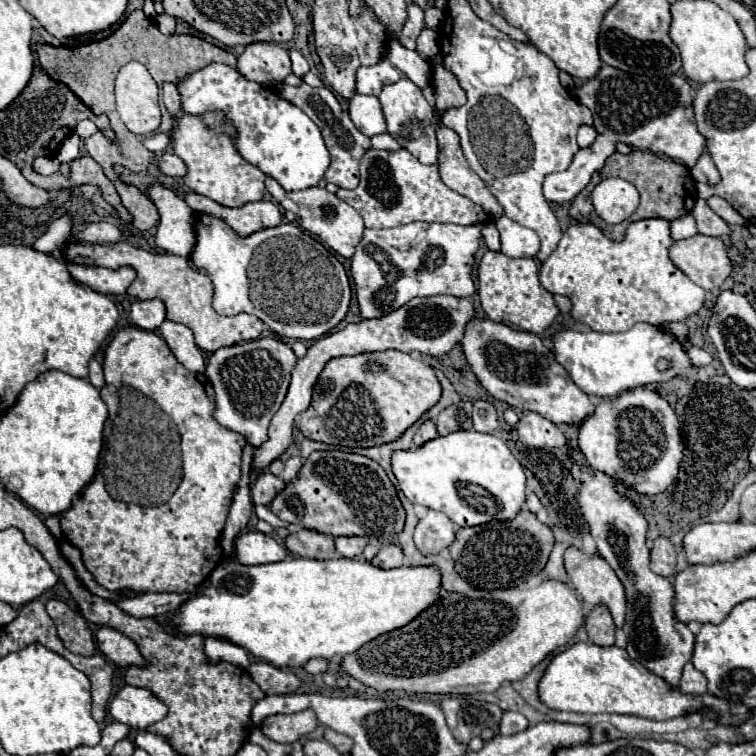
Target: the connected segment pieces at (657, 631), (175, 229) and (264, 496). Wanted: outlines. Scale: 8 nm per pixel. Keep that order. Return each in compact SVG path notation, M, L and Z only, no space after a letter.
M588 463L584 467L574 465L572 475L582 483L578 505L582 509L584 519L590 525L592 537L600 549L600 555L610 563L622 581L628 597L626 623L622 631L628 639L628 655L644 665L648 671L660 675L672 687L678 685L682 677L682 667L692 659L694 651L694 635L686 629L684 623L674 619L674 587L672 583L650 571L650 551L646 547L646 519L640 509L632 505L632 501L624 499L620 493L612 489L616 483L612 477L594 471Z
M154 185L148 197L160 211L160 223L156 233L156 245L166 253L188 257L196 245L194 211L174 191Z
M262 473L256 483L252 485L252 501L256 505L270 505L272 499L278 495L278 491L284 489L284 481L272 473Z

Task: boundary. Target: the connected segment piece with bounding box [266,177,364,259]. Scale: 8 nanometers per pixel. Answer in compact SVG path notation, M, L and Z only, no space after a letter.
M266 177L266 191L286 211L292 211L296 215L296 221L300 223L300 227L318 235L324 245L332 247L338 255L342 255L346 259L350 259L354 255L354 249L360 243L362 231L364 231L364 221L354 207L350 207L348 203L340 201L334 193L328 193L326 189L320 189L320 187L310 187L310 189L304 189L304 191L290 191L288 193L272 177Z

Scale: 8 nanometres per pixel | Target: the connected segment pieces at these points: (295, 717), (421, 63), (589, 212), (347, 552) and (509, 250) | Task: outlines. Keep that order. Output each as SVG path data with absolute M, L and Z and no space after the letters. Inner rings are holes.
M306 709L292 715L272 715L260 725L262 733L276 743L294 743L318 727L314 711Z
M390 41L388 51L386 51L386 59L390 59L390 63L394 63L420 89L430 85L430 65L416 51L406 49L398 41Z
M634 149L630 155L622 155L622 153L614 153L608 157L606 165L596 171L592 175L592 181L576 195L576 199L572 201L572 207L570 207L570 217L576 219L576 221L592 221L594 225L598 225L606 237L610 237L612 241L622 241L624 235L626 235L626 227L632 223L632 221L638 221L638 219L650 219L650 217L660 217L660 219L678 219L686 213L692 211L694 207L694 199L696 199L696 187L694 187L694 179L690 175L690 171L682 165L682 163L676 163L676 161L668 161L668 159L662 159L650 151L638 151ZM608 177L620 177L620 179L626 179L630 181L632 185L638 187L640 191L640 207L638 211L626 219L624 223L618 223L618 225L608 225L604 223L594 207L592 207L592 199L590 199L590 193L594 189L594 185L598 185L602 179L608 179Z
M338 537L336 539L336 551L342 555L342 557L358 557L362 555L364 547L366 547L366 539L364 537Z
M500 217L496 221L496 227L500 231L500 241L502 241L500 251L504 255L508 255L508 257L536 257L536 253L540 251L540 239L532 229L522 227L508 217Z

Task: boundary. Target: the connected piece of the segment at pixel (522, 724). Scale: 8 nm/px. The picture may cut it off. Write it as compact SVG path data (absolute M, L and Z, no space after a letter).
M508 711L502 715L502 721L500 721L500 733L502 735L514 735L518 731L524 731L526 727L528 727L528 719L522 713Z

